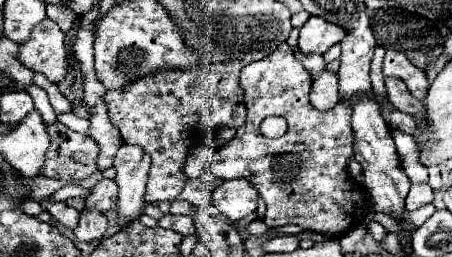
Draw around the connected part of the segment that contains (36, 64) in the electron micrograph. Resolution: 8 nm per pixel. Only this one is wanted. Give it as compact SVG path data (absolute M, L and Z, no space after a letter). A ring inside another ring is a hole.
M43 19L33 27L27 43L19 45L19 61L35 73L43 73L51 83L59 85L69 73L63 31L51 19Z

